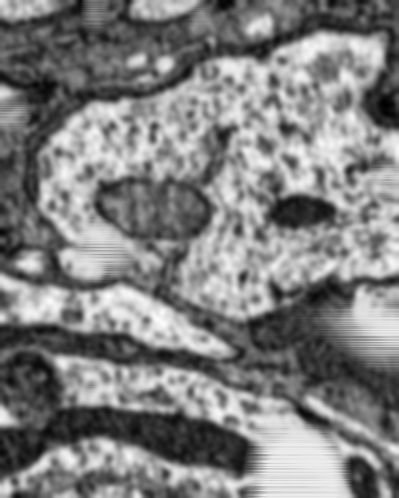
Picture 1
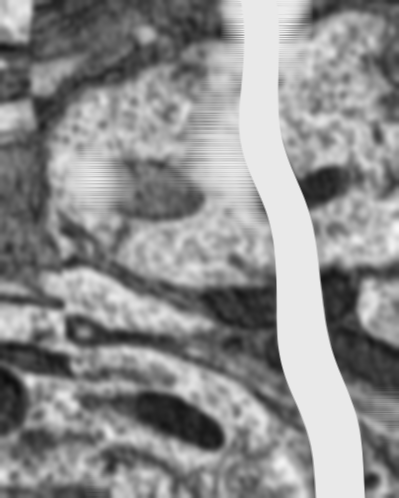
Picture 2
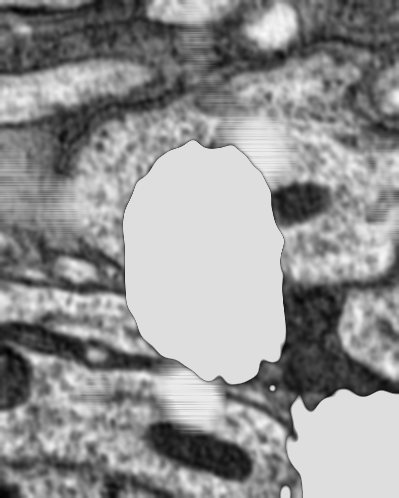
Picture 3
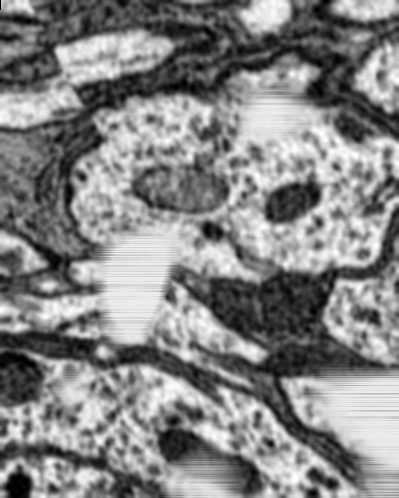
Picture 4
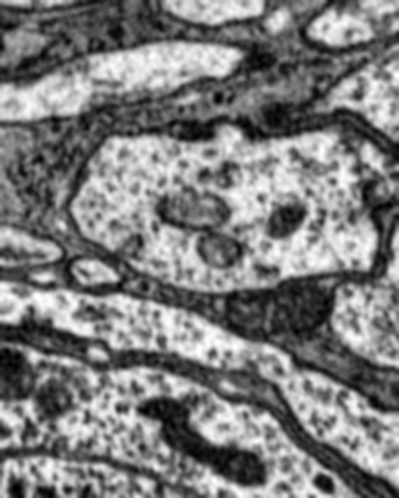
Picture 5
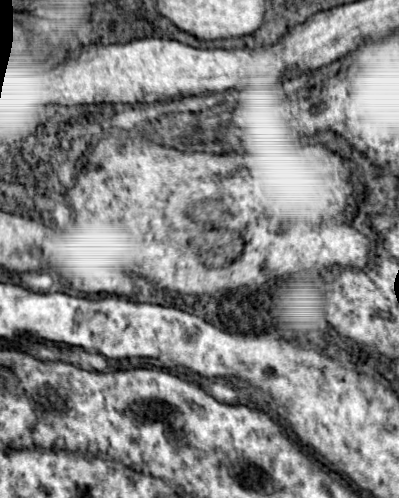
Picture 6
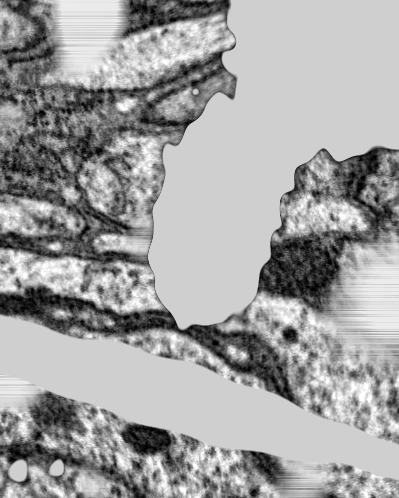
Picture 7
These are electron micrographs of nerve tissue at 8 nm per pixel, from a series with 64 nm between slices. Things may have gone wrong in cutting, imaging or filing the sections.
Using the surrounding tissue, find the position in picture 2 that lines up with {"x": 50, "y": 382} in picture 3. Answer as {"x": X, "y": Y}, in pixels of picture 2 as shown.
{"x": 45, "y": 405}

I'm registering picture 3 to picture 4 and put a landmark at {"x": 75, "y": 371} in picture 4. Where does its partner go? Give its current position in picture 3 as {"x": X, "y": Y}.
{"x": 62, "y": 371}

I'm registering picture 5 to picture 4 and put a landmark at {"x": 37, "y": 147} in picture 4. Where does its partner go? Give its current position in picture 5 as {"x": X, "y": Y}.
{"x": 34, "y": 145}

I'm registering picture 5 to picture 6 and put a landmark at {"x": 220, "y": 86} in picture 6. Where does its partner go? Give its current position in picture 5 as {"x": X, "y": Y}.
{"x": 220, "y": 78}

